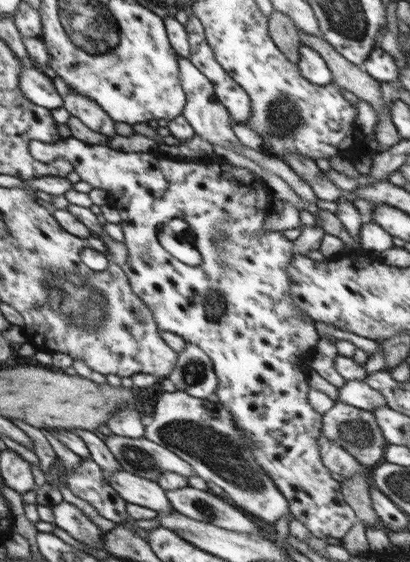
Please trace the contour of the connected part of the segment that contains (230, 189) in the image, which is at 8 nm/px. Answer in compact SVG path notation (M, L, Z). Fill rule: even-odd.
M65 138L57 141L57 144L43 144L43 142L30 142L30 153L33 158L44 163L50 163L55 160L67 160L73 166L73 170L79 174L83 182L90 184L92 188L103 188L109 190L109 172L111 170L121 170L127 176L127 180L131 182L131 186L125 190L125 196L117 198L117 208L121 216L121 228L124 232L125 243L128 248L128 257L126 262L121 266L123 272L127 275L128 281L132 291L147 305L151 311L152 317L157 324L160 331L169 331L203 350L203 353L209 356L213 362L214 372L219 380L216 394L219 397L220 404L227 409L231 414L231 419L234 420L235 426L242 432L244 438L250 442L250 449L252 450L257 465L269 475L273 484L277 486L279 492L285 496L289 501L289 510L295 519L299 519L317 538L327 539L333 537L342 539L347 531L353 526L357 519L356 512L345 502L340 483L333 480L331 473L325 468L320 455L319 445L317 442L318 436L322 430L322 415L315 412L308 402L308 393L311 391L307 382L307 376L303 372L303 359L307 356L309 350L314 350L318 341L319 334L315 329L313 320L301 319L297 315L296 304L292 299L290 293L290 278L286 266L295 254L296 244L283 235L281 231L266 231L263 228L265 217L269 214L273 200L270 189L263 183L263 177L253 176L252 182L245 186L241 181L240 175L245 172L243 167L233 166L230 162L226 163L223 160L211 156L209 160L202 160L197 162L183 161L181 158L166 156L161 154L158 149L153 149L151 152L123 152L123 150L113 150L106 144L92 145L86 142L81 142L75 138ZM173 218L181 218L187 222L189 234L192 234L194 245L202 256L202 263L197 266L191 266L179 261L173 257L168 251L165 251L159 244L157 239L158 233L167 229L167 224Z

